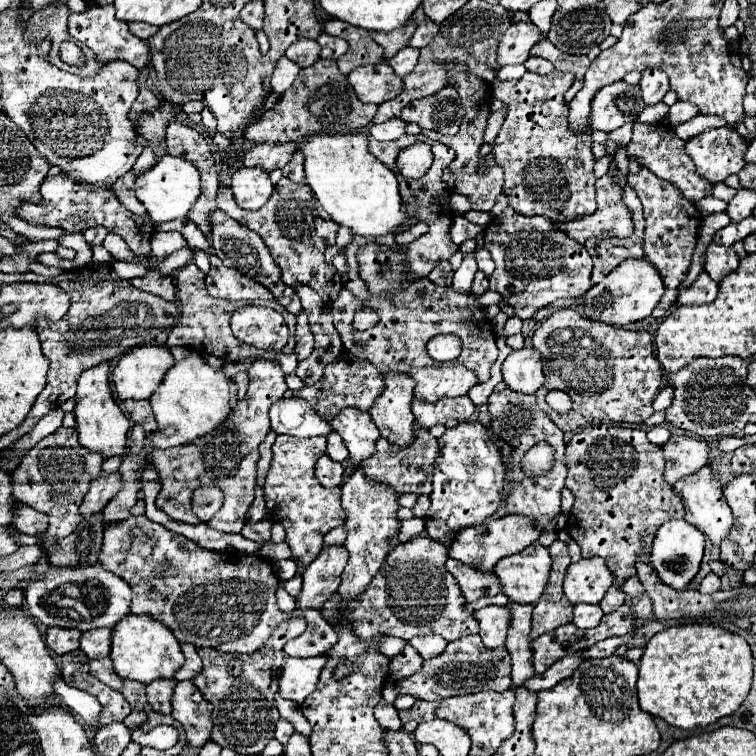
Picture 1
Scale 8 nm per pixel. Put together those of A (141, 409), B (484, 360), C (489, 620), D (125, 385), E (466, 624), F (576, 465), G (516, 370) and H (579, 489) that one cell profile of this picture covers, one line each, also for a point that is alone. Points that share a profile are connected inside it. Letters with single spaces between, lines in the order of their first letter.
A
B
C
D
E
F H
G

